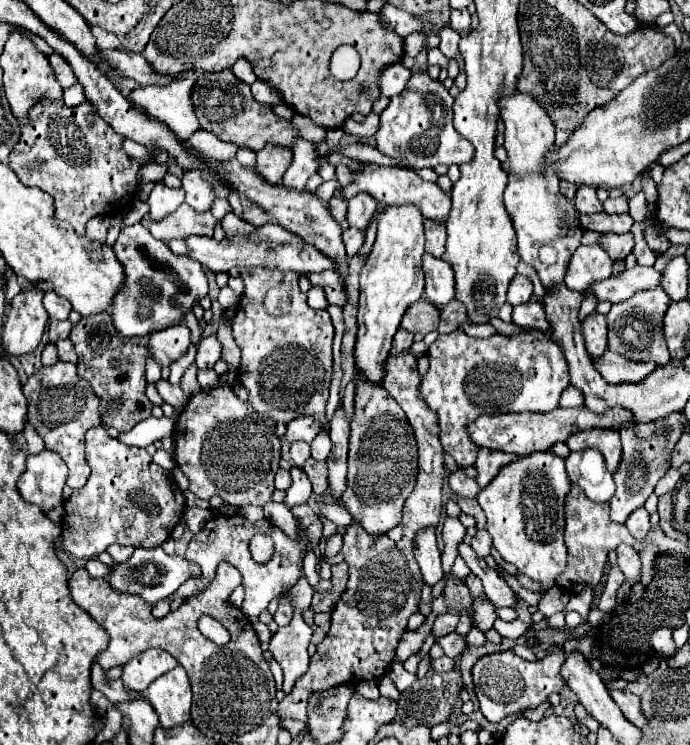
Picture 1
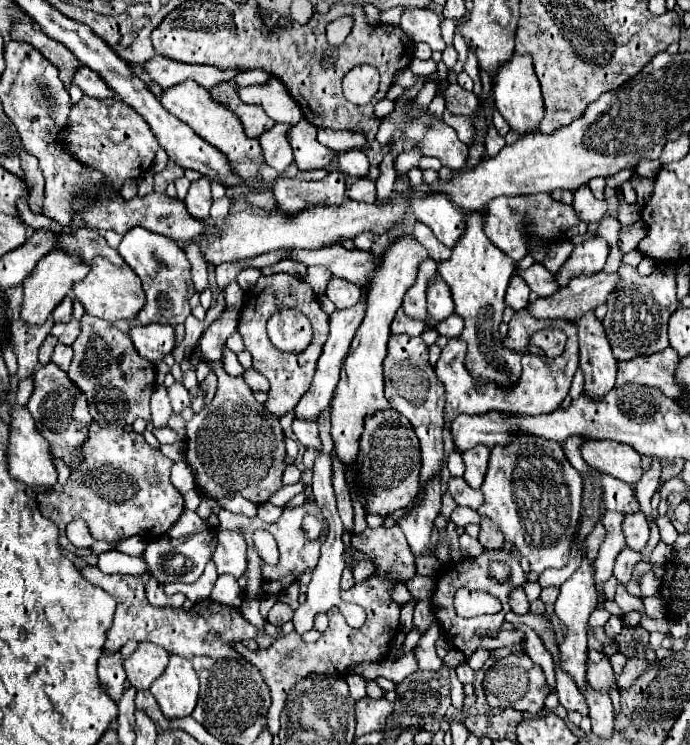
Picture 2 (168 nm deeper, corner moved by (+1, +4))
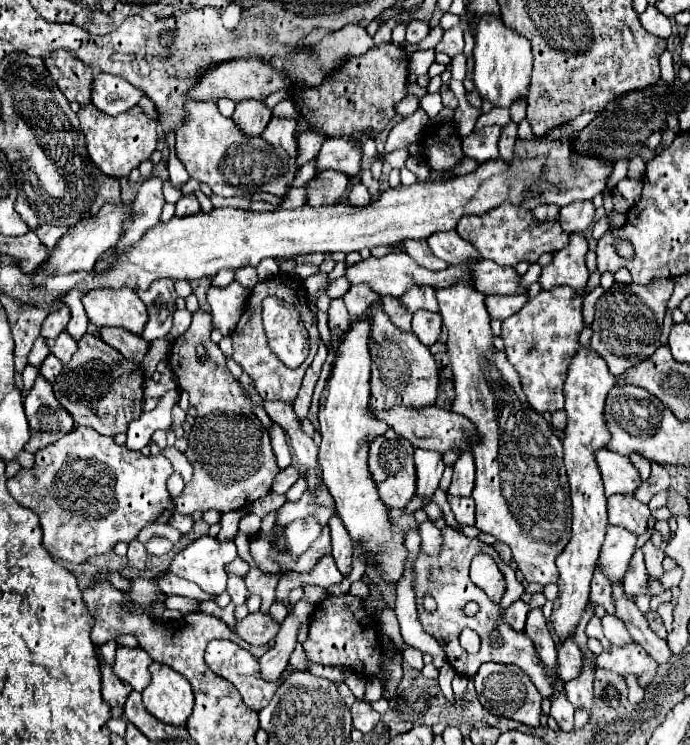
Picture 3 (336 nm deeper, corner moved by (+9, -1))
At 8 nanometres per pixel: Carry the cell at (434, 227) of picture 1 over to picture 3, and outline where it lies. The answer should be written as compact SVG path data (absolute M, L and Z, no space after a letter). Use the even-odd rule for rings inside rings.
M404 240L404 246L406 246L406 254L408 254L418 266L428 268L428 270L444 270L444 268L448 268L446 262L438 260L438 258L432 254L432 250L430 250L430 246L428 246L426 240Z

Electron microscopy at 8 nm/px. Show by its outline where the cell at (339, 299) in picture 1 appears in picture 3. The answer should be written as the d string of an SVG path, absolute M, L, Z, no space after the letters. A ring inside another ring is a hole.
M342 298L332 300L330 310L328 310L328 326L330 326L332 338L344 338L346 332L350 330L348 322L350 322L348 320L348 310L346 310Z

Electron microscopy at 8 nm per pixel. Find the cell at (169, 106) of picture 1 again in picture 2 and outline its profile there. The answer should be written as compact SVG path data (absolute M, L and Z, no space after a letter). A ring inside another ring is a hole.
M184 81L180 85L174 85L174 87L166 89L166 91L162 91L160 103L172 115L176 115L180 121L184 121L186 125L190 125L196 135L200 135L204 141L208 141L210 145L214 145L216 149L220 149L222 153L226 153L228 159L230 159L232 169L242 179L260 177L258 165L264 161L264 157L262 157L258 139L248 139L246 133L244 133L244 127L242 127L240 119L236 119L236 115L232 111L228 111L224 105L216 103L204 87L196 85L196 81Z

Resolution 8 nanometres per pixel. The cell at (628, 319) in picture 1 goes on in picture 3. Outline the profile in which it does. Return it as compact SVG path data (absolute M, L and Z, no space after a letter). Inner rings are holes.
M654 280L648 286L614 284L600 296L596 302L596 318L592 322L592 350L606 360L610 374L618 376L656 352L660 346L666 304L672 292L672 280Z

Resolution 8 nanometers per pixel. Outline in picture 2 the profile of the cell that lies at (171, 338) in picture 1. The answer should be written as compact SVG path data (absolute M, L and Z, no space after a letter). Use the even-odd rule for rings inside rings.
M136 325L130 329L130 339L140 357L156 363L176 347L172 325Z

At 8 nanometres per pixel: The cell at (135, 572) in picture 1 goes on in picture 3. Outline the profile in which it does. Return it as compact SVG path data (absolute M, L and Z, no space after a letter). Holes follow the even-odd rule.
M202 536L174 556L168 572L196 582L206 592L220 594L226 590L224 564L232 562L236 556L233 541L220 542L218 538Z

